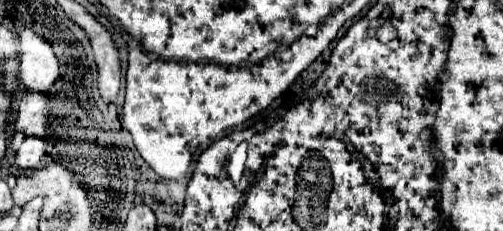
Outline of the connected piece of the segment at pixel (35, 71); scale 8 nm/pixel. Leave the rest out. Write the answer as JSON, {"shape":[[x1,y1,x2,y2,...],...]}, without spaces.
{"shape":[[31,28,17,30,21,42,21,82,37,92,47,92,59,78,59,62,51,46,43,42]]}

